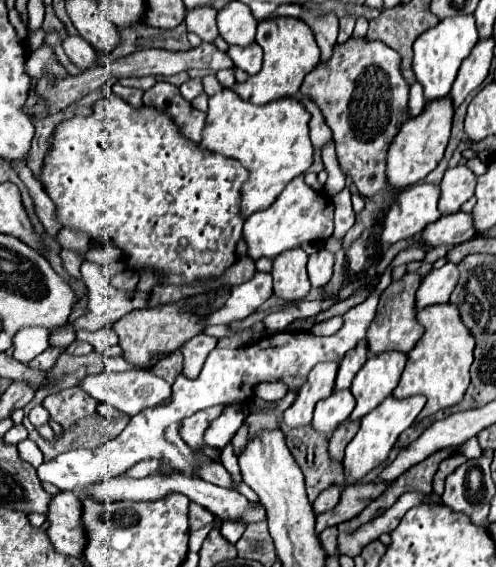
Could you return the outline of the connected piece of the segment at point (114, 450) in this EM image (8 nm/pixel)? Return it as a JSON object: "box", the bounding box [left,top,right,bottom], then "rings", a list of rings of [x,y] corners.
{"box":[37,268,391,492],"rings":[[[391,268],[385,270],[375,292],[371,292],[369,298],[363,304],[353,306],[345,314],[343,328],[333,336],[313,336],[307,332],[295,332],[295,334],[279,332],[273,336],[265,336],[265,338],[261,338],[261,340],[257,340],[245,348],[237,348],[237,350],[215,348],[205,362],[205,366],[209,366],[209,368],[203,368],[199,378],[187,380],[181,374],[177,376],[177,380],[173,384],[173,398],[169,404],[157,406],[157,410],[145,410],[145,412],[133,416],[131,422],[127,424],[127,428],[117,438],[109,440],[107,444],[103,444],[99,448],[91,448],[91,450],[89,448],[77,448],[77,450],[63,452],[49,462],[43,462],[37,468],[37,478],[41,482],[49,482],[49,484],[57,486],[59,490],[73,492],[73,490],[83,490],[85,486],[91,486],[93,482],[101,482],[105,478],[119,476],[125,470],[129,470],[133,464],[153,458],[153,460],[169,464],[177,472],[191,472],[191,474],[195,474],[207,482],[231,488],[231,476],[227,474],[227,470],[219,462],[203,462],[181,440],[181,436],[177,434],[177,426],[179,426],[181,418],[187,418],[187,416],[191,416],[199,410],[205,410],[209,406],[215,406],[215,404],[227,406],[227,404],[251,400],[253,398],[253,386],[259,382],[281,380],[289,388],[299,390],[301,382],[305,382],[305,374],[317,362],[329,362],[329,360],[341,362],[345,352],[351,350],[353,346],[357,346],[357,342],[361,342],[365,338],[367,328],[375,316],[379,296],[383,294],[383,290],[389,284],[391,284]]]}

